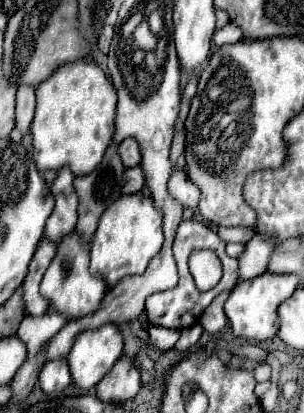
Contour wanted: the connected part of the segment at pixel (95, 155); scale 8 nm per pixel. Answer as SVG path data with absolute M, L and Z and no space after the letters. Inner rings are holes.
M77 60L59 66L45 82L37 86L35 92L37 92L37 108L31 124L31 134L33 134L33 160L37 168L45 172L45 170L61 170L63 166L67 166L75 176L91 174L101 164L103 154L111 144L115 132L117 92L113 84L107 80L105 72L95 62Z

